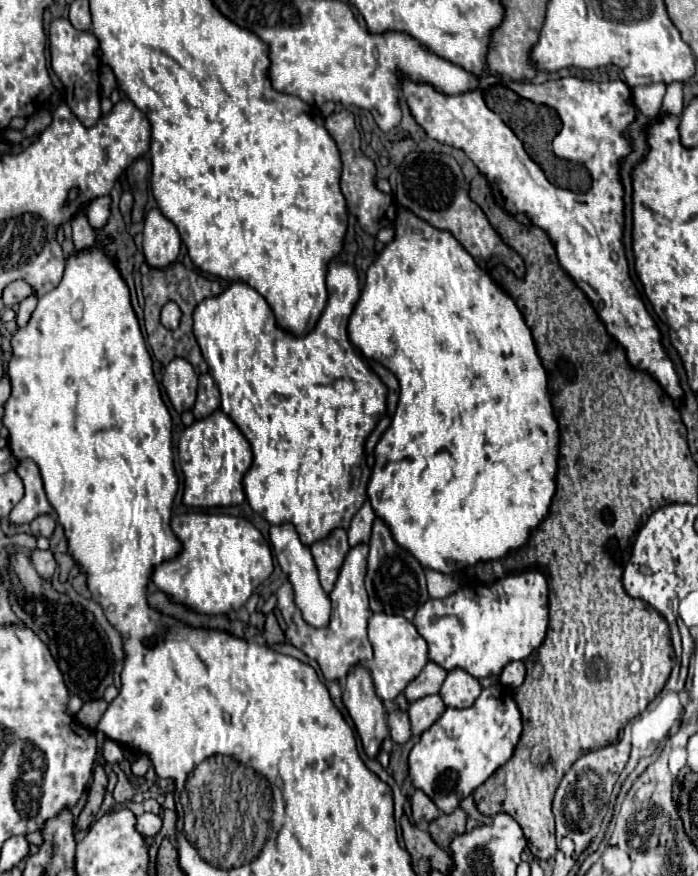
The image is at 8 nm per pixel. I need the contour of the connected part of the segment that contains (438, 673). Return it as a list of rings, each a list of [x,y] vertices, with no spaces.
[[[429,662],[429,664],[421,670],[421,674],[405,688],[407,700],[413,702],[413,700],[419,700],[419,698],[423,698],[423,696],[437,694],[439,688],[441,688],[441,684],[443,684],[443,680],[445,680],[445,676],[447,676],[447,670],[445,670],[445,668],[441,668],[441,666],[435,664],[435,662]]]

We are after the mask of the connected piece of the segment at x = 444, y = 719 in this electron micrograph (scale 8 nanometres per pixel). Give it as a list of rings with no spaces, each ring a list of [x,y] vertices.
[[[499,684],[485,688],[471,708],[447,708],[445,714],[421,734],[421,740],[413,746],[409,754],[409,774],[415,788],[421,788],[445,814],[451,814],[463,798],[467,798],[477,786],[481,786],[499,766],[503,766],[511,758],[515,744],[521,736],[519,708],[515,700],[509,696],[509,692],[499,690],[497,686]]]

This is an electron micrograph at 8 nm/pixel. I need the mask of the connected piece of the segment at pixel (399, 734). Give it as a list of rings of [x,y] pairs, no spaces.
[[[395,710],[389,714],[389,732],[397,744],[405,744],[411,738],[411,722],[405,710]]]

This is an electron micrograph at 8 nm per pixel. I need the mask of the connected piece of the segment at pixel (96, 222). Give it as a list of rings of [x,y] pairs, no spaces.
[[[101,196],[101,198],[95,198],[91,204],[89,204],[89,210],[87,210],[87,216],[89,216],[89,222],[95,230],[101,230],[109,218],[109,206],[111,206],[111,198],[109,196]]]

